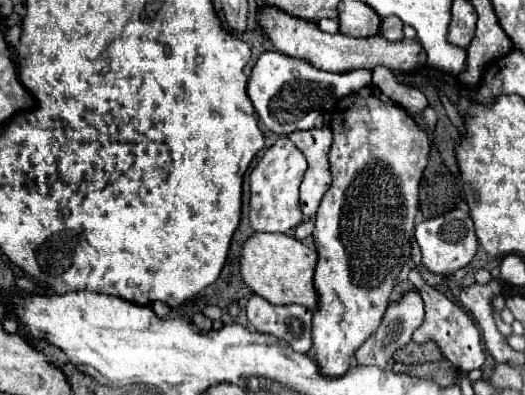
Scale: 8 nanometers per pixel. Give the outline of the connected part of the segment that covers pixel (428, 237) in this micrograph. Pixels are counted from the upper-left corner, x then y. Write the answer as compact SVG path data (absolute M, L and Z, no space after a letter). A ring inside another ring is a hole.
M453 209L453 211L445 213L445 215L425 219L423 223L419 223L415 227L415 237L417 237L417 243L421 247L423 265L431 273L437 273L437 275L455 273L457 269L465 267L473 259L473 255L477 251L477 237L475 237L473 221L461 209Z

